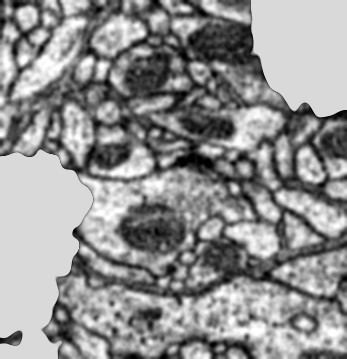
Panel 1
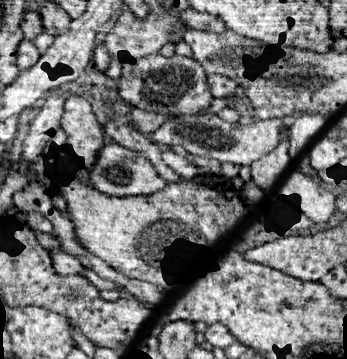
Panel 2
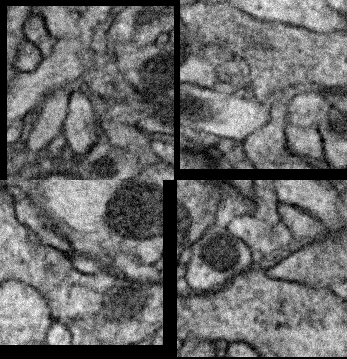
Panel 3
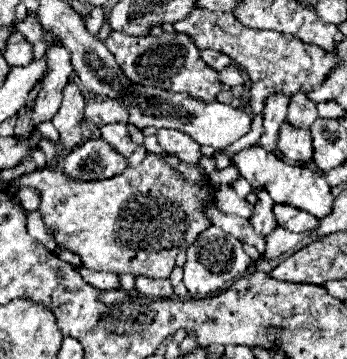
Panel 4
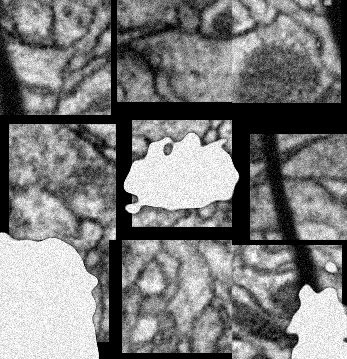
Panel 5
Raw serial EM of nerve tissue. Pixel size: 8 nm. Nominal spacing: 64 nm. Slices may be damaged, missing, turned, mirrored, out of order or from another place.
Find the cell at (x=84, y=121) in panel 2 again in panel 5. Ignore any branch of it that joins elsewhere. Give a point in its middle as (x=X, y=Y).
(x=207, y=328)

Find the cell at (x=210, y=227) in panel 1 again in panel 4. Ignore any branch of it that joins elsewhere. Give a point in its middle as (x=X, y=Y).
(x=227, y=201)

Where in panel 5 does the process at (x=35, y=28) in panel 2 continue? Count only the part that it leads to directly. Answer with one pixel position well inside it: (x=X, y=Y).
(x=170, y=267)

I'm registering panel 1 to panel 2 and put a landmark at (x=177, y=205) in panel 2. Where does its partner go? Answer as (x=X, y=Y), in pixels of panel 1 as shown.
(x=159, y=186)

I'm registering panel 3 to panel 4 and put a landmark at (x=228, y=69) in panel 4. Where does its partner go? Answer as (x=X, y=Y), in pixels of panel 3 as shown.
(x=234, y=58)

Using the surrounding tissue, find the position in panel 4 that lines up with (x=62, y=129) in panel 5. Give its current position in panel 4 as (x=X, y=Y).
(x=38, y=250)

